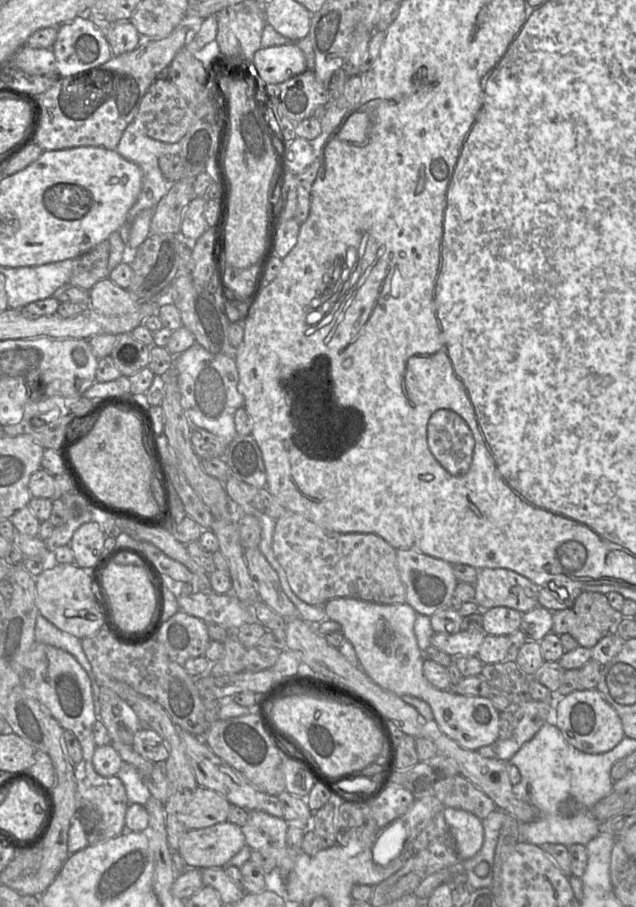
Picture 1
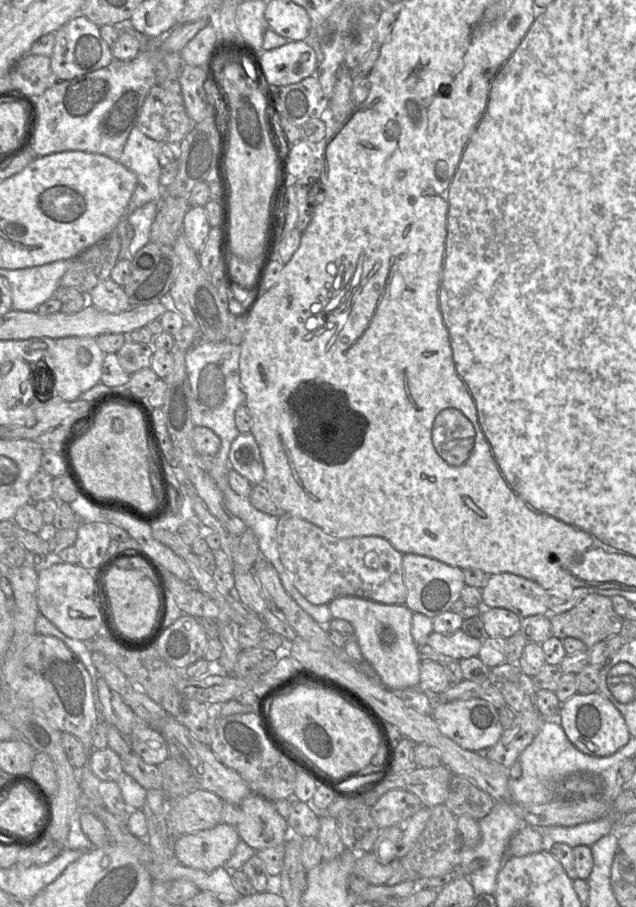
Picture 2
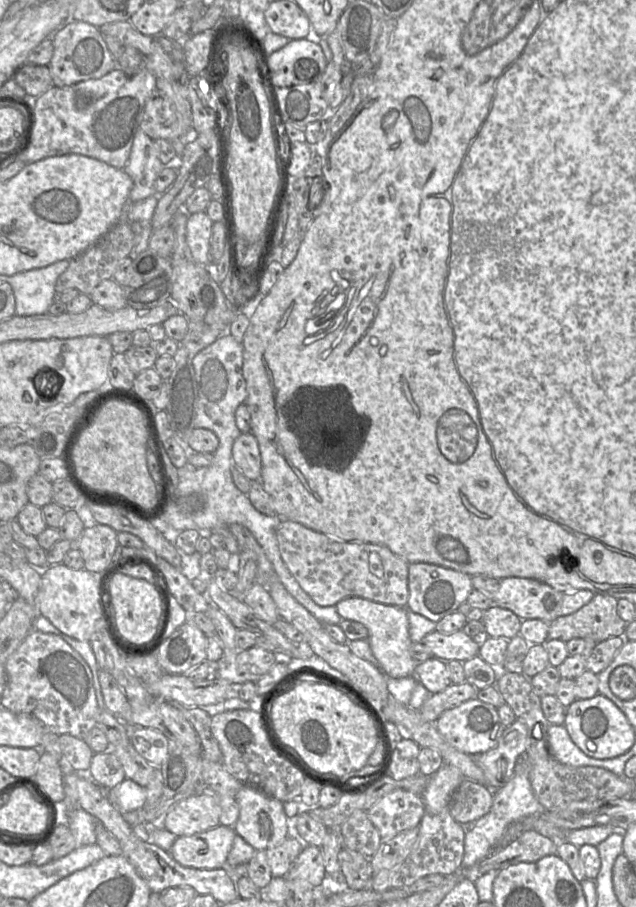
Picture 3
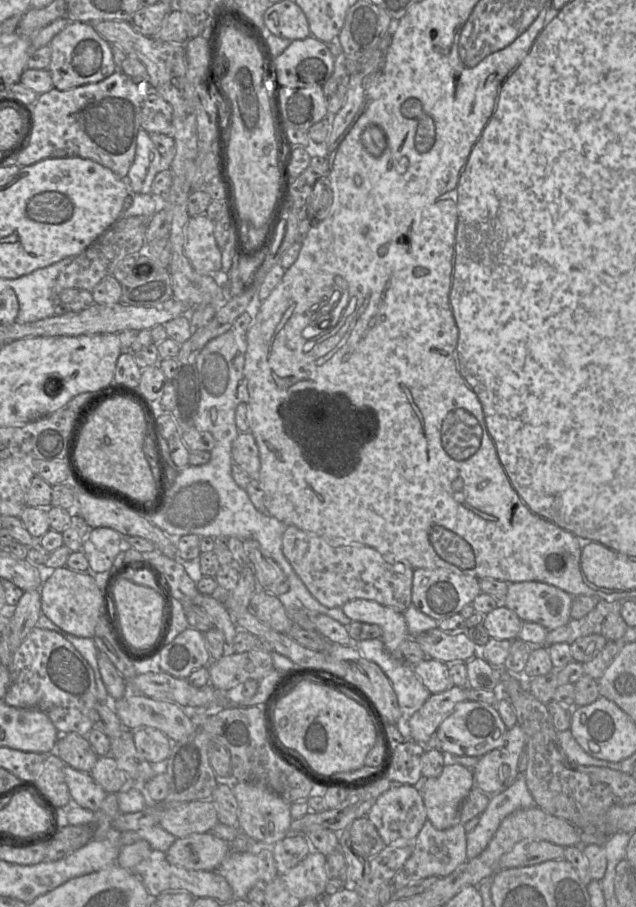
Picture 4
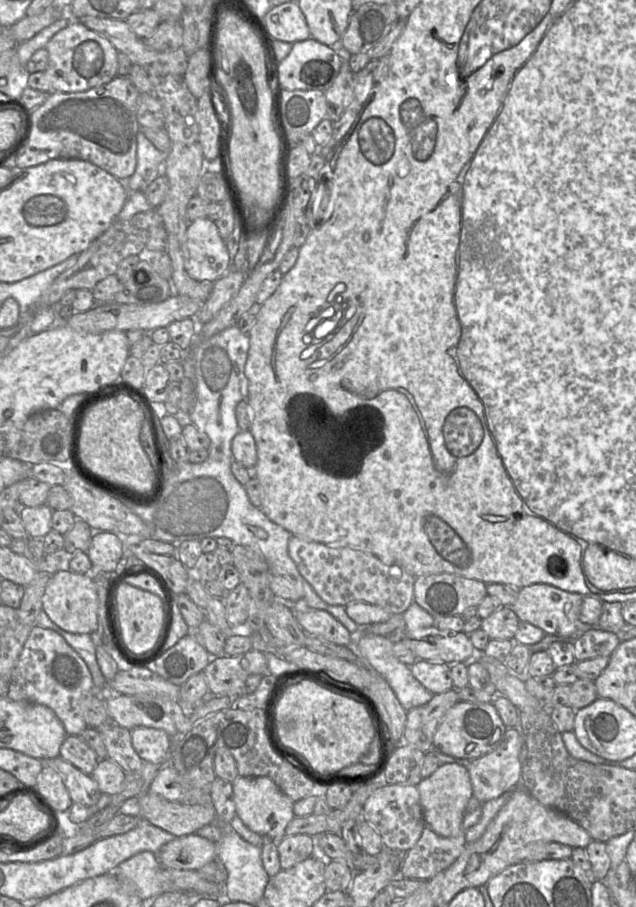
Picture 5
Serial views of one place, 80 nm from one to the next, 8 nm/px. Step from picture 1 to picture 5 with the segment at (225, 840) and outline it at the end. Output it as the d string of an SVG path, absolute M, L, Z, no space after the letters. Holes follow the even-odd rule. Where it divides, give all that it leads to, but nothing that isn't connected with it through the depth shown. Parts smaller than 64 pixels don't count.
M195 833L176 837L163 845L156 855L164 868L198 871L216 859L217 843Z

